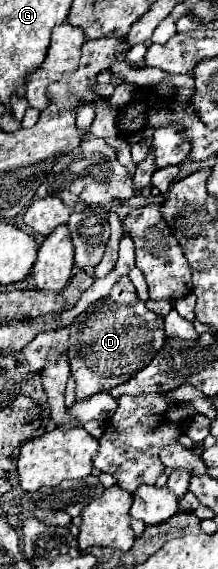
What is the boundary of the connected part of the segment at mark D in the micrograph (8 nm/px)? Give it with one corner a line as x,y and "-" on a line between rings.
122,276
114,284
110,296
90,304
70,324
68,362
76,382
76,400
86,400
92,394
112,390
130,380
160,350
164,338
162,318
144,306
130,278

